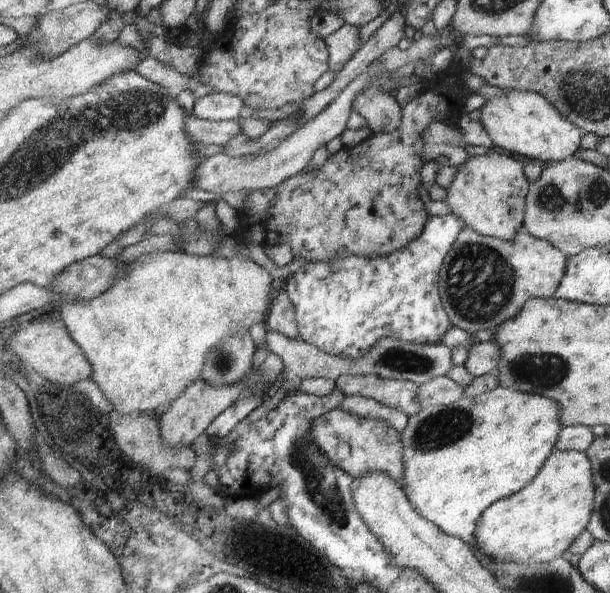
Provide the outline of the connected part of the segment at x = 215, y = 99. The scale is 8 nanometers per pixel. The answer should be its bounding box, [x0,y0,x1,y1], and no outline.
[194,92,244,121]

